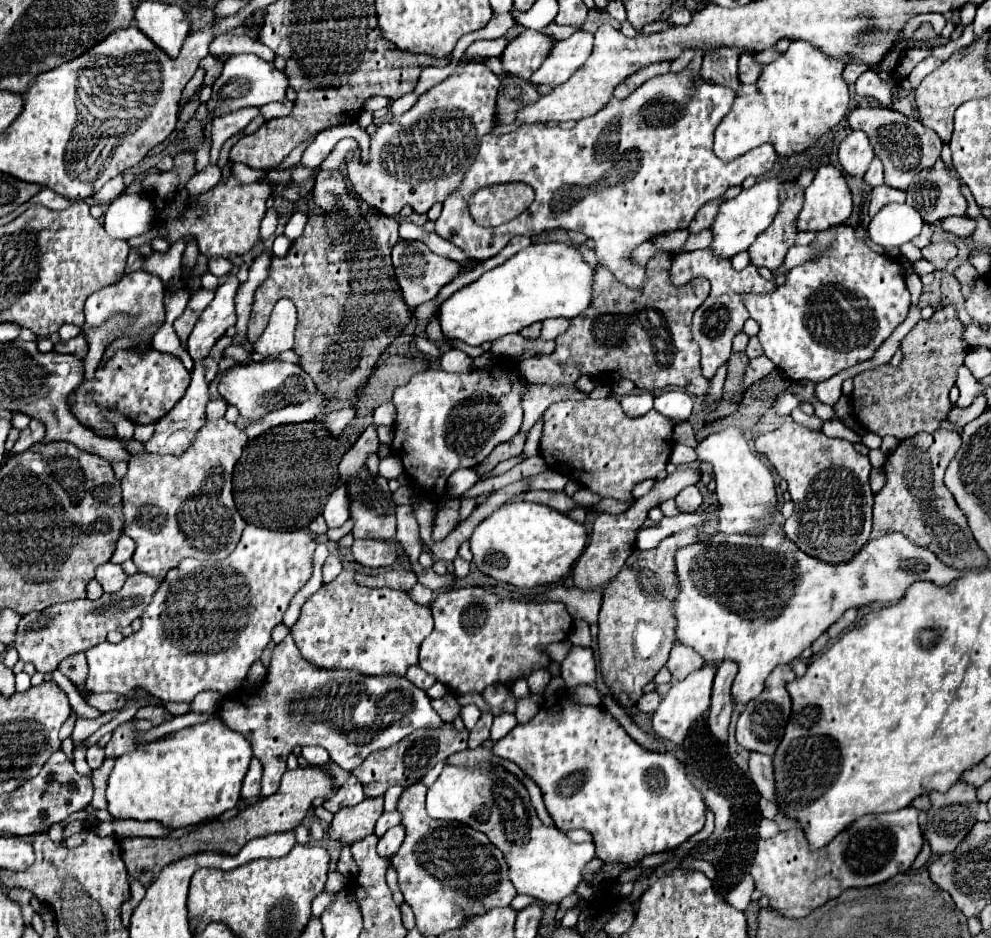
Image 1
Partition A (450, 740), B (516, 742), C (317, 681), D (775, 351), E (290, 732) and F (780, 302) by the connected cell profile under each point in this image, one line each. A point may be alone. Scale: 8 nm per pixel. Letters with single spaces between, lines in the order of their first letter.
A
B
C E
D F

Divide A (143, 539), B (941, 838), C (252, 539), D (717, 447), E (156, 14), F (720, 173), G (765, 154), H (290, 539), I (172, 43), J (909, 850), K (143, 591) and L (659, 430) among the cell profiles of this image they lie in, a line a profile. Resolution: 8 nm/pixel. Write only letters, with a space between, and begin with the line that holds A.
A
B
C H
D
E I
F G
J
K
L

